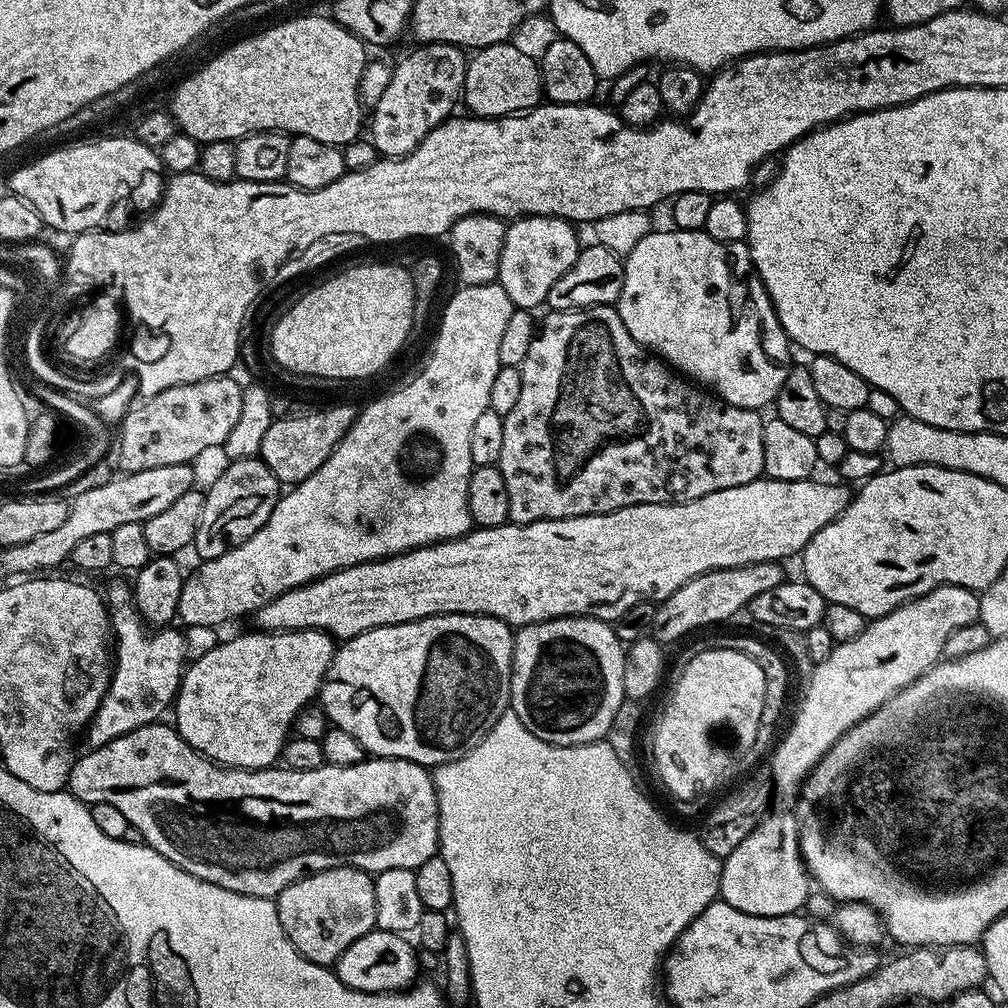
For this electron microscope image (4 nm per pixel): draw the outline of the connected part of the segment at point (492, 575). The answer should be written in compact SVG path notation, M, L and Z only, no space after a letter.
M761 478L750 482L746 486L734 486L733 488L727 488L726 490L718 490L714 494L706 494L702 498L697 500L688 500L684 504L635 504L634 506L626 506L625 508L619 508L613 512L595 512L593 516L571 516L565 520L539 520L533 524L514 524L507 523L502 526L494 526L493 528L476 528L475 530L468 533L467 536L460 536L456 540L443 540L441 544L430 544L426 548L414 548L410 552L403 552L400 556L387 556L384 560L371 560L365 564L359 564L358 566L350 566L346 570L338 570L334 574L329 576L323 576L321 580L313 580L310 584L303 584L301 588L295 588L289 592L284 592L278 598L274 598L274 602L266 602L266 606L262 606L262 610L258 610L254 614L254 621L256 620L255 627L257 629L266 632L297 632L303 628L316 628L319 632L326 632L333 638L339 638L341 641L349 640L351 636L357 636L362 634L366 630L371 628L377 628L378 626L386 626L387 624L405 624L411 620L421 620L427 616L438 616L446 612L466 612L469 616L492 616L495 620L502 620L509 626L523 626L526 624L537 624L543 620L558 620L560 618L566 618L567 616L589 616L595 620L607 620L609 622L616 622L619 616L624 616L628 611L631 610L635 604L640 604L643 600L656 600L655 602L663 602L666 598L670 598L670 594L674 594L674 590L678 590L682 586L686 586L686 582L690 582L694 578L698 578L702 574L707 572L713 572L714 570L726 570L727 568L737 568L738 566L750 566L751 564L757 564L758 562L784 562L787 556L803 553L804 547L810 542L810 538L814 538L814 534L818 534L818 530L822 530L822 526L826 526L830 522L834 522L838 517L846 510L850 499L850 492L847 492L845 485L840 482L836 484L823 484L822 481L816 480L817 478L809 478L807 480L799 480L798 482L782 482L781 480L769 480L767 478Z

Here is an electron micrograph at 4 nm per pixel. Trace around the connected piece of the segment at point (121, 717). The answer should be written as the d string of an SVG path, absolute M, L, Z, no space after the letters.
M112 584L106 591L106 603L108 605L108 615L112 617L112 631L114 633L114 667L112 670L112 680L108 683L108 689L106 694L102 698L102 702L98 706L98 710L92 715L92 723L88 725L86 729L86 737L88 736L88 745L89 749L101 748L106 746L114 738L118 738L122 734L130 734L134 730L138 730L142 726L147 724L157 723L161 719L160 716L164 711L171 709L173 707L174 701L180 691L180 681L184 679L184 674L186 671L186 657L188 656L188 644L184 641L184 632L178 630L175 632L175 627L164 626L159 630L153 630L149 625L145 624L144 619L140 616L139 610L137 610L134 603L134 592L131 587L128 588L124 584Z

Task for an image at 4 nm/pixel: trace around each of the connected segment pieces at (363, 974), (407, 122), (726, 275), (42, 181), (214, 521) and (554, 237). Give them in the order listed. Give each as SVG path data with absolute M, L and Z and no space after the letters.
M373 930L362 934L362 938L358 938L358 942L350 942L350 946L346 946L346 950L336 959L334 971L338 979L346 986L350 986L359 992L403 992L417 983L418 965L417 965L417 949L414 947L413 941L407 935L399 932L381 932Z
M425 44L393 67L390 86L371 109L370 139L384 158L409 156L439 124L453 115L462 96L466 56L454 44Z
M653 230L630 250L624 265L624 285L620 291L618 301L618 311L626 330L637 340L643 348L660 357L667 362L677 373L683 374L689 381L711 390L720 399L728 404L733 404L739 408L754 408L764 410L764 407L775 405L776 397L780 395L782 386L786 382L790 371L788 364L788 348L790 341L788 335L782 330L780 320L776 317L776 311L772 305L772 300L768 296L768 291L764 289L764 284L756 274L755 268L752 267L752 255L748 253L747 243L737 242L735 244L723 244L714 238L710 238L707 232L691 232L690 230L671 230L672 232L659 232Z
M129 135L108 136L89 144L56 148L14 169L7 191L30 202L49 229L79 234L86 232L87 224L93 224L104 216L104 208L112 204L117 190L120 196L124 196L124 192L132 192L132 188L136 188L136 200L140 200L140 204L152 204L152 200L162 199L165 187L166 176L159 151Z
M234 460L227 466L229 468L213 482L212 489L207 489L204 497L200 530L194 541L194 552L200 555L201 561L213 560L246 543L270 518L282 495L280 479L263 460Z
M522 216L505 227L496 280L517 309L536 310L539 304L543 305L554 282L575 266L582 243L572 228L573 221L560 216Z

